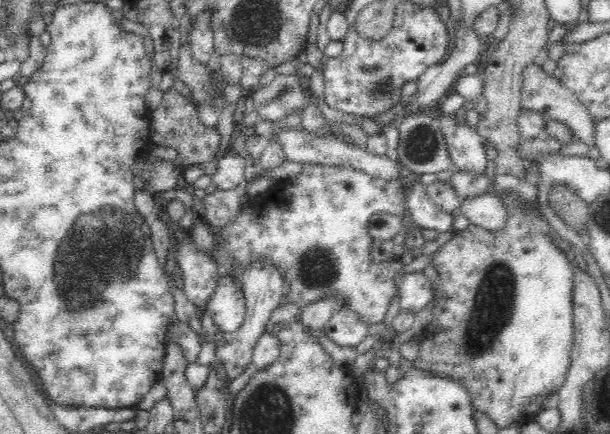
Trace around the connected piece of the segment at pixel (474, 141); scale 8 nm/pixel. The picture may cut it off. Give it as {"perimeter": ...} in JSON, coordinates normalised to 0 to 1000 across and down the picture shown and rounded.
{"perimeter":[[[761,247],[746,263],[726,263],[716,256],[721,274],[721,295],[733,327],[738,364],[743,369],[741,382],[749,392],[764,392],[767,396],[793,396],[797,392],[797,355],[790,341],[789,313],[782,306],[782,297],[767,288],[764,279],[764,253]]]}

